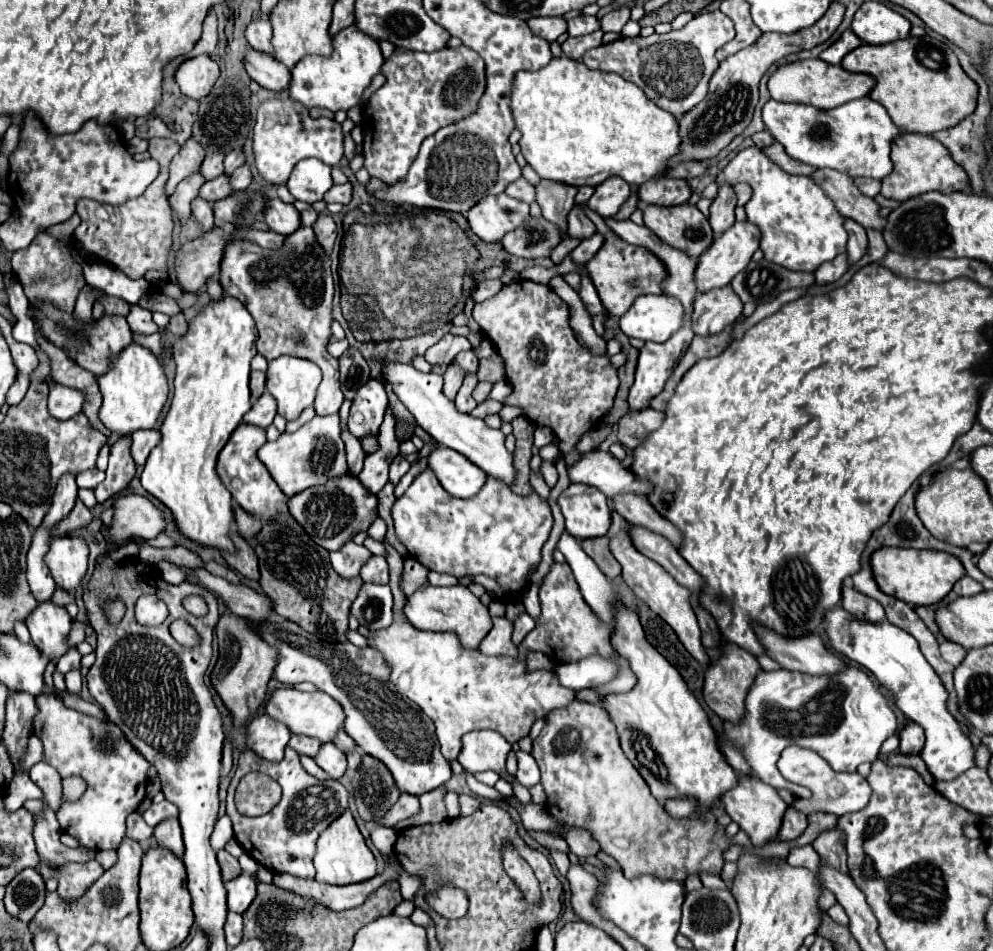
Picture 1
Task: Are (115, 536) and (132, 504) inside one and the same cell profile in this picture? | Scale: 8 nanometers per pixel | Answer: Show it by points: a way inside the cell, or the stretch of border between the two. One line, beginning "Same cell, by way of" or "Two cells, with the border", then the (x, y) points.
Same cell, by way of (121, 520)

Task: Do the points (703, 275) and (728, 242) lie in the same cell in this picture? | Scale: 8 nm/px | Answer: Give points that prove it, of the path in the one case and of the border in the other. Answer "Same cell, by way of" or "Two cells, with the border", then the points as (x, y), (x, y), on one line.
Same cell, by way of (719, 264)

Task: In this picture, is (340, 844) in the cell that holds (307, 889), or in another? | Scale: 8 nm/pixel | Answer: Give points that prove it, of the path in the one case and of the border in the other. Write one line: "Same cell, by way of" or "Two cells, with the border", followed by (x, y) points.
Two cells, with the border (316, 879), (318, 880), (318, 882), (331, 885), (352, 885), (364, 882), (364, 880), (371, 880), (374, 876), (377, 876), (377, 874)

